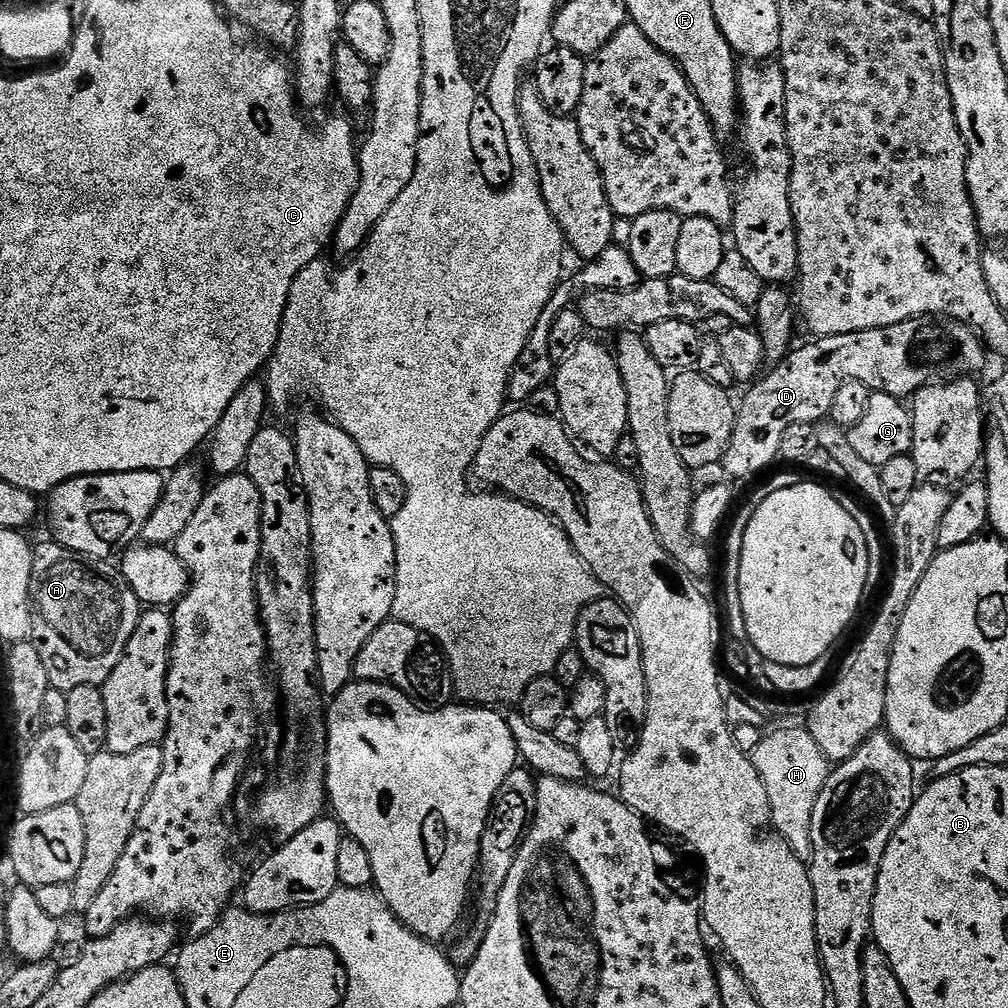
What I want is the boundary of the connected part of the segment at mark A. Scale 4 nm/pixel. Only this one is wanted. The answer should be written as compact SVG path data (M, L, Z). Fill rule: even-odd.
M55 542L36 544L32 553L32 581L30 603L32 605L32 630L30 643L38 650L42 666L46 666L49 689L67 694L78 686L100 688L114 674L114 666L122 658L142 611L140 599L123 579L115 575L103 576L96 572L97 565Z

